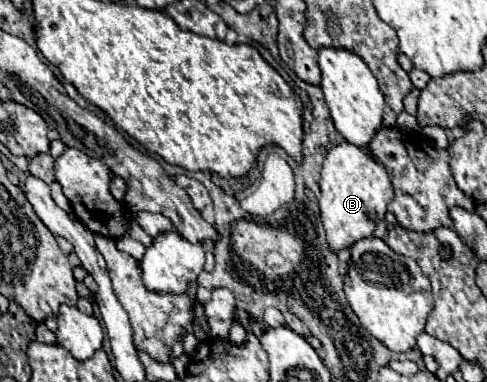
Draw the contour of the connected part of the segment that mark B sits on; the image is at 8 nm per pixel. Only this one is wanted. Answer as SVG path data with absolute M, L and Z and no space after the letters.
M349 142L337 144L327 152L319 188L321 222L327 234L329 250L335 254L343 248L353 246L357 240L371 236L379 220L385 216L387 204L393 198L393 186L387 170L383 170L383 166L379 166L369 154L365 154L363 148L353 146Z

